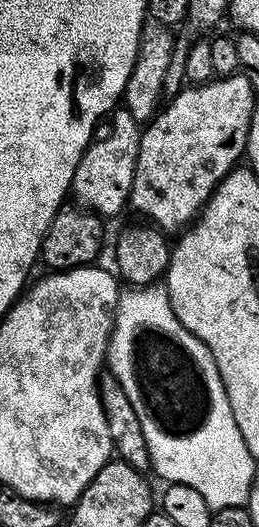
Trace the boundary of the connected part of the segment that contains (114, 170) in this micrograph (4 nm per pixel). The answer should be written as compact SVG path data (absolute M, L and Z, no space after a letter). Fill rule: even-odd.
M123 106L117 107L111 113L111 120L112 132L106 133L104 137L101 135L93 139L88 149L82 154L78 162L78 170L74 170L70 189L71 195L83 207L89 208L101 218L118 215L129 203L142 131L141 125Z

